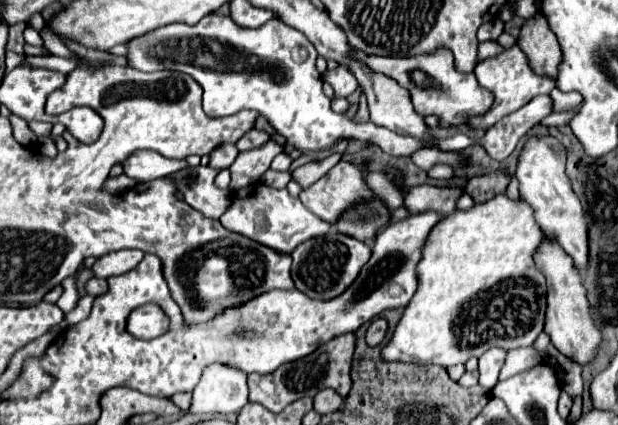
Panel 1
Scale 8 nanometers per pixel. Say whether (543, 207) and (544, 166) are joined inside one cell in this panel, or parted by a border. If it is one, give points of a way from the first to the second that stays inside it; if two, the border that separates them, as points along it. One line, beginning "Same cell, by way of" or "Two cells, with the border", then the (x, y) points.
Same cell, by way of (537, 199)

